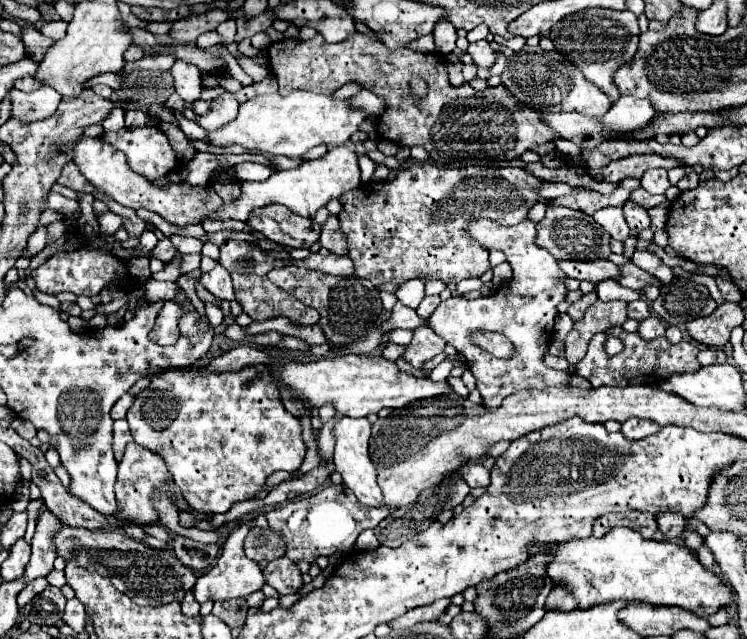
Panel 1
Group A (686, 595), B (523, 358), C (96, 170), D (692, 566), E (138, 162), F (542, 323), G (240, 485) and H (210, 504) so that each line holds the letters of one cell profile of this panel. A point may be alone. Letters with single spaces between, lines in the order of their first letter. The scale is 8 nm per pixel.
A D
B F
C
E
G H

